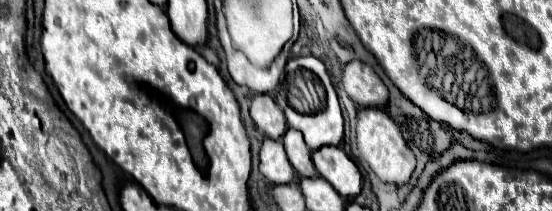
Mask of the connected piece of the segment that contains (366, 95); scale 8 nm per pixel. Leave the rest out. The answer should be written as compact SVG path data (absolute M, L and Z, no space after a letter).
M352 60L344 66L342 84L348 96L362 108L364 106L382 108L388 102L388 88L378 78L378 74L360 60Z

